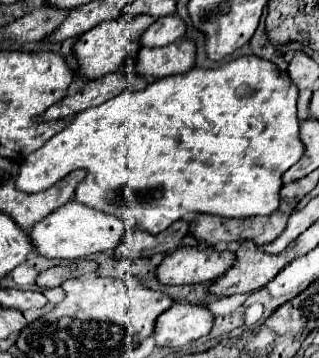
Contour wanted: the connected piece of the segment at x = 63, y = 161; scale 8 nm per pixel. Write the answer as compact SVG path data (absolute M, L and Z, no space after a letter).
M243 55L243 57L233 59L233 61L229 61L229 63L221 65L221 67L215 67L215 69L193 67L187 73L157 79L143 91L123 91L117 97L105 101L103 105L97 105L97 107L91 107L91 109L85 109L85 111L73 115L69 125L61 133L51 137L41 149L31 153L21 163L19 177L17 177L17 189L25 191L25 193L39 193L39 191L45 191L51 185L55 185L59 179L63 179L73 169L87 169L87 177L85 177L85 181L79 183L77 191L75 191L75 199L79 203L91 205L93 209L117 215L117 217L125 219L131 225L135 223L141 229L145 229L145 231L149 231L153 235L161 233L171 223L181 219L183 213L189 213L189 211L211 213L211 215L219 215L219 217L271 215L273 211L277 211L277 207L281 203L279 189L283 187L283 181L281 181L283 173L291 165L295 165L295 161L299 161L299 157L303 157L303 141L299 141L299 135L297 135L297 129L299 129L297 107L295 107L297 97L299 97L299 89L295 89L295 83L291 81L291 77L287 77L287 73L281 73L271 61L255 57L255 55Z

